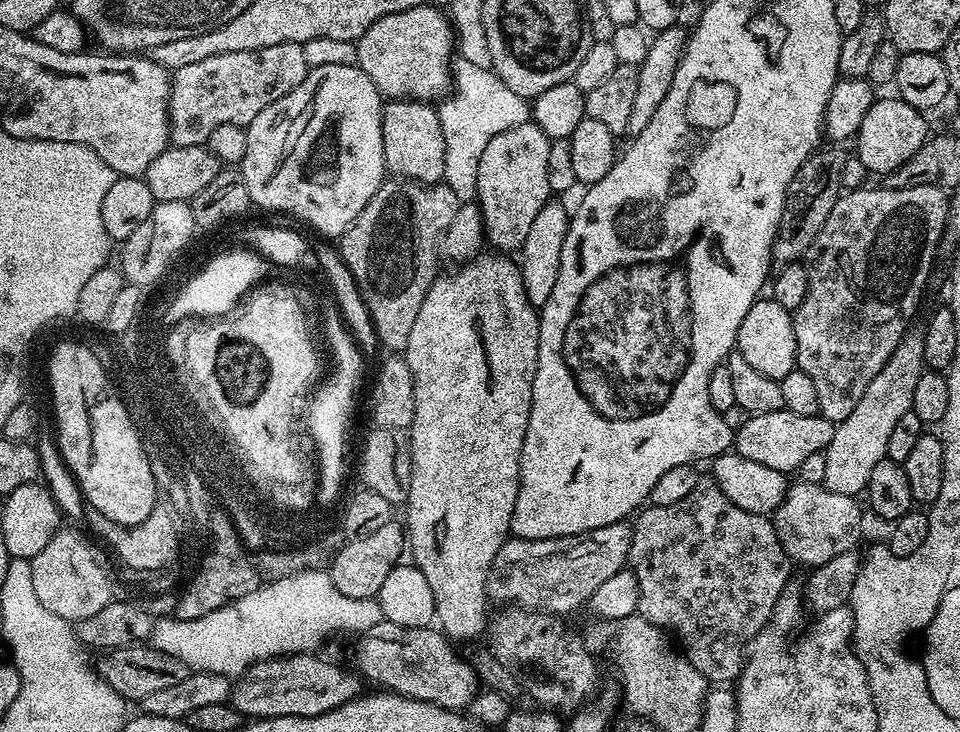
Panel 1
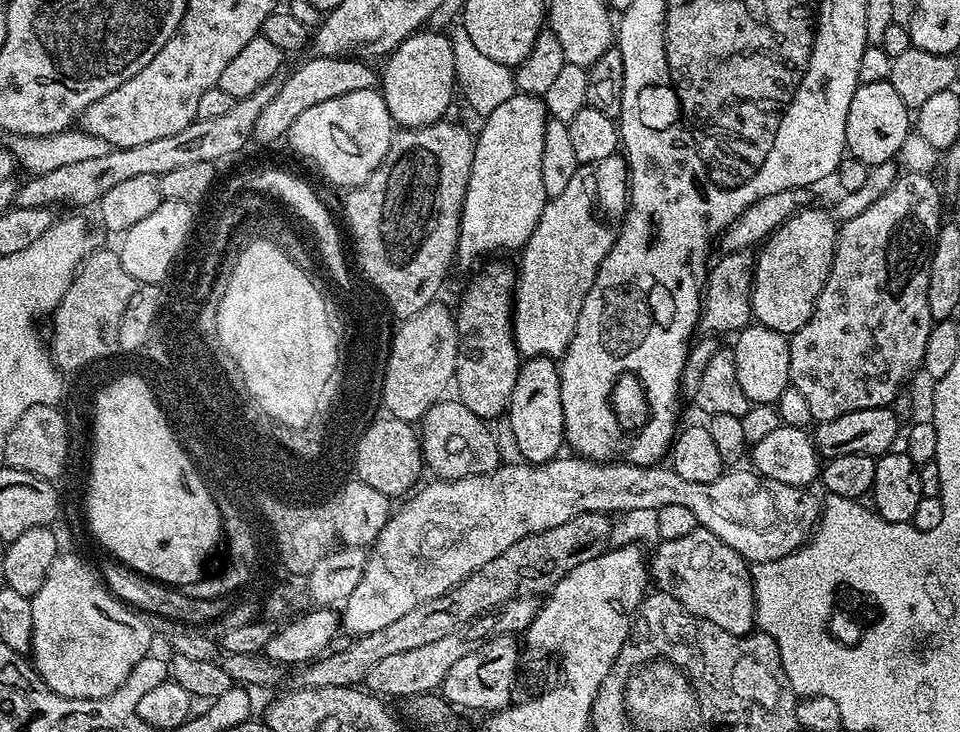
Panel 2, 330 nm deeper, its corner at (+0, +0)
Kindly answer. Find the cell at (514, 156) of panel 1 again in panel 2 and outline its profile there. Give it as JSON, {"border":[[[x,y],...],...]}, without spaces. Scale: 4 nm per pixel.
{"border":[[[487,264],[465,286],[460,305],[454,308],[458,334],[454,392],[456,388],[455,395],[466,406],[470,406],[478,418],[492,422],[495,416],[503,417],[507,413],[510,394],[514,394],[514,382],[518,382],[522,357],[516,349],[516,337],[512,335],[517,273],[513,265],[511,268],[508,264]]]}

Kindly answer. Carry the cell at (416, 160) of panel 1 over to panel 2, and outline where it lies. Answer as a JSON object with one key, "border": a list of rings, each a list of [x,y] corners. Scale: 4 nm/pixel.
{"border":[[[421,30],[407,36],[394,51],[389,52],[383,61],[382,95],[390,110],[393,121],[401,129],[421,128],[427,124],[438,124],[445,119],[448,107],[452,104],[452,92],[457,91],[454,72],[454,46],[451,39],[440,30]]]}

